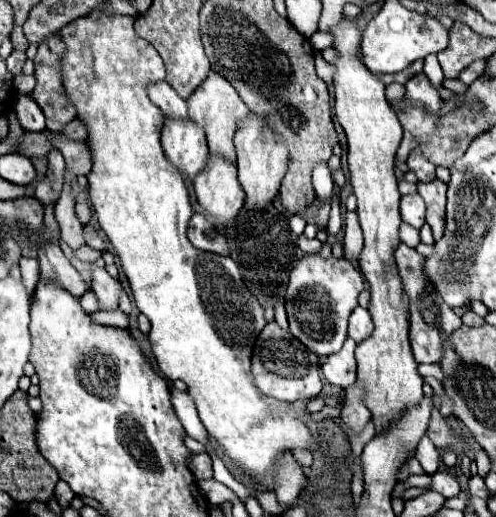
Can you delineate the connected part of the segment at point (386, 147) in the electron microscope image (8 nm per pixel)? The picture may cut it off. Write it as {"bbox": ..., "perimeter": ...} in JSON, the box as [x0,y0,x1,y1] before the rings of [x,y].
{"bbox":[333,17,423,431],"perimeter":[[[343,17],[333,29],[337,51],[335,65],[335,117],[345,129],[349,143],[349,173],[353,193],[357,195],[357,217],[365,235],[365,247],[359,255],[359,269],[369,281],[371,301],[369,313],[373,317],[373,333],[357,343],[357,375],[359,381],[365,383],[367,395],[365,405],[373,413],[373,421],[377,431],[385,419],[393,419],[401,407],[409,407],[409,403],[419,403],[423,399],[423,377],[417,373],[417,361],[409,343],[409,317],[407,307],[403,303],[403,283],[399,273],[395,271],[395,249],[401,243],[399,227],[403,223],[399,213],[401,193],[397,189],[395,177],[395,153],[399,149],[403,129],[389,101],[385,99],[385,83],[377,79],[359,59],[361,47],[361,29],[357,21]]]}

